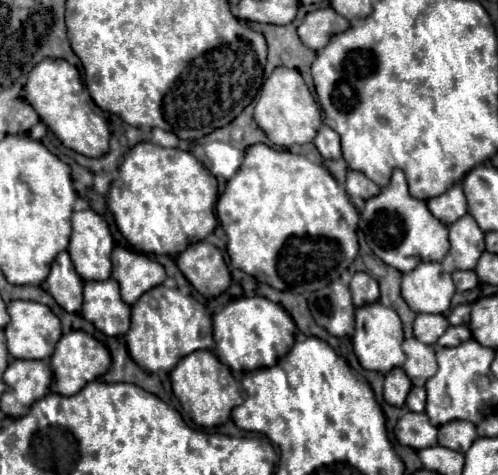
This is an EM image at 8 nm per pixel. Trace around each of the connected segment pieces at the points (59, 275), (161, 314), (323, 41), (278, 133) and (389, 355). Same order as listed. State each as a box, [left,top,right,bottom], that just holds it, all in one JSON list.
[[44,252,82,312],[126,284,214,372],[298,8,350,50],[254,68,322,148],[352,302,404,374]]

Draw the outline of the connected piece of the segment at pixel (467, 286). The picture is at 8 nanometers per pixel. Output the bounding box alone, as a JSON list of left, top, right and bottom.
[452,270,478,292]

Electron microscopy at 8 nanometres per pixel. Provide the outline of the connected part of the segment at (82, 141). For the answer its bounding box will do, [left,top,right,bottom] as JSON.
[26,58,110,158]

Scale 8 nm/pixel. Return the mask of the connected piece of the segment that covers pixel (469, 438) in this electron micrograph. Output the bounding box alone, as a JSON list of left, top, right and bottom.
[438,420,476,452]

